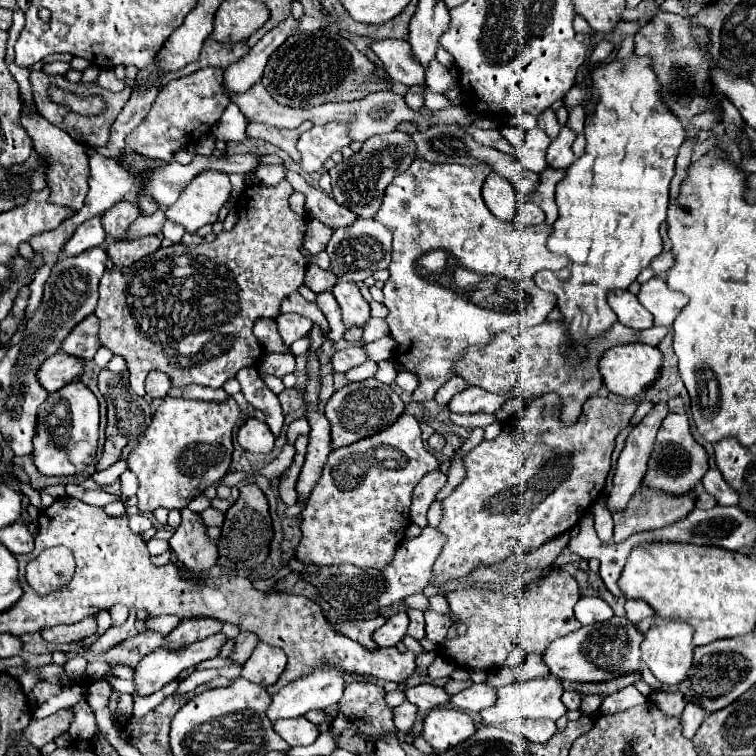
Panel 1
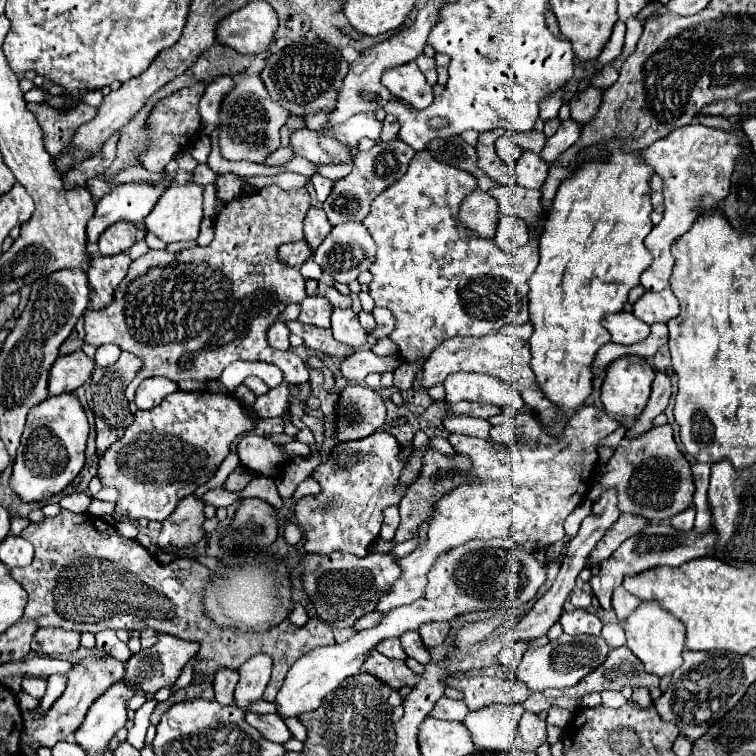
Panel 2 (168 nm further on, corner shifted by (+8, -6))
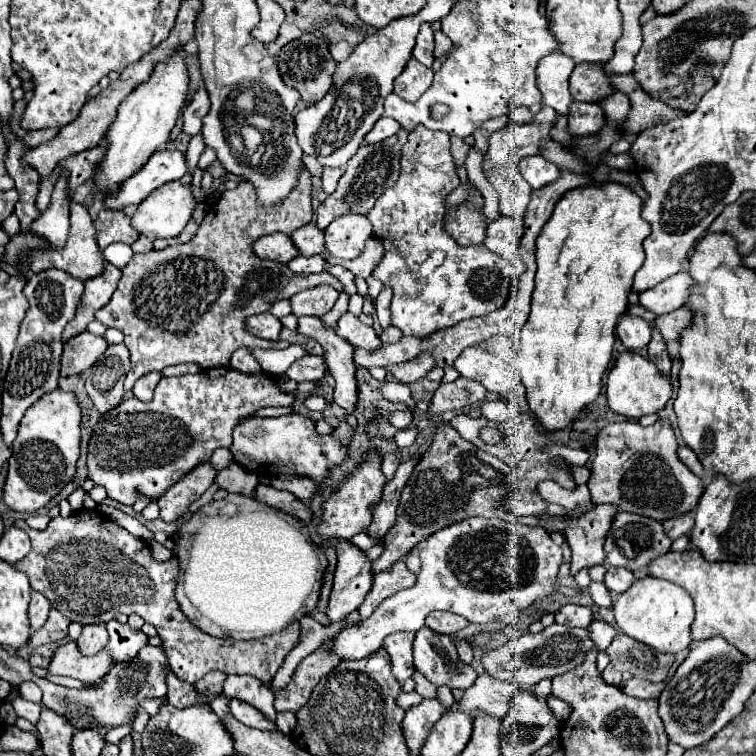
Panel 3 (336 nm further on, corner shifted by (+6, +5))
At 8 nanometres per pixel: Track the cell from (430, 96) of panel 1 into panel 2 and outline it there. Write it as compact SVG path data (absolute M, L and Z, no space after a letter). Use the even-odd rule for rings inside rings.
M408 62L404 66L386 70L382 76L382 84L392 92L392 96L406 100L416 110L428 108L434 100L432 86L426 84L426 78L418 70L416 62Z

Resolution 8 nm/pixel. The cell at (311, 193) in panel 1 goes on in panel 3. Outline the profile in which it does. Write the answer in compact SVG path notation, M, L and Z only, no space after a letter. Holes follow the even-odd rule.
M308 223L292 233L294 245L300 249L300 255L310 257L314 253L324 253L324 231L314 223Z

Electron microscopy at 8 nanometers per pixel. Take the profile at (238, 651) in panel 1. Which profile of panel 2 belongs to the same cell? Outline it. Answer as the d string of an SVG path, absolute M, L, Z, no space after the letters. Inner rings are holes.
M222 668L218 670L216 678L214 678L214 694L216 694L216 700L220 706L232 706L234 698L234 688L238 684L238 672L234 670L228 670L228 668Z

